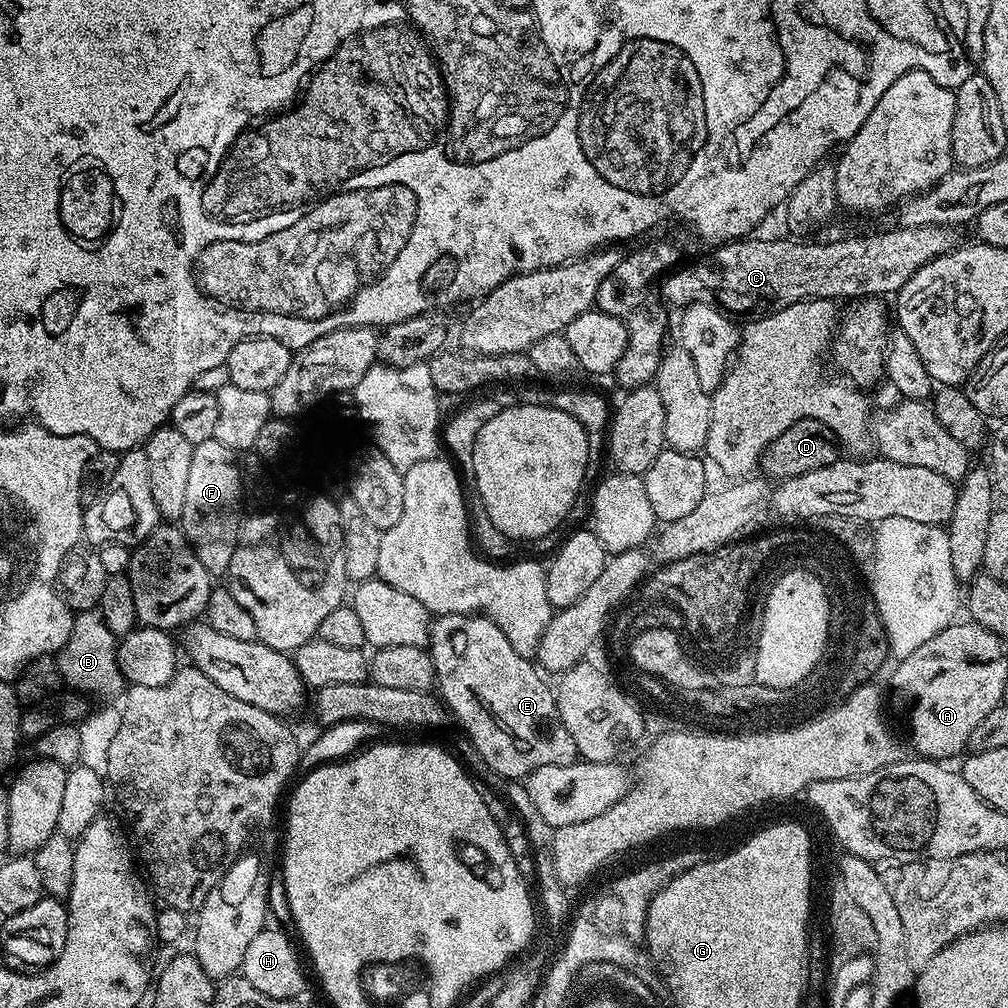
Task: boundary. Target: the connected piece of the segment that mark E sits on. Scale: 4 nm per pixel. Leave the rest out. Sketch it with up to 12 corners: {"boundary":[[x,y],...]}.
{"boundary":[[441,616],[434,684],[490,771],[577,763],[555,691],[493,620]]}

